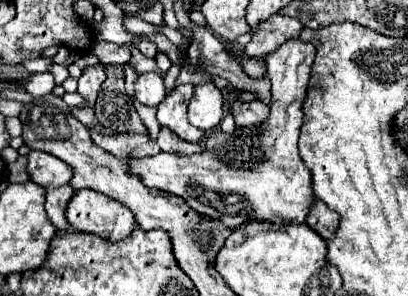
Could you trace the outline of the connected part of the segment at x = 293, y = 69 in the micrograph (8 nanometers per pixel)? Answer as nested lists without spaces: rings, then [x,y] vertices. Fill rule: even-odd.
[[[289,40],[277,52],[267,56],[267,76],[271,78],[271,104],[269,104],[269,118],[263,124],[251,128],[235,128],[233,134],[215,132],[207,138],[201,154],[177,156],[177,154],[161,152],[157,156],[143,160],[131,160],[131,158],[121,158],[121,160],[129,164],[129,170],[137,174],[145,182],[145,186],[181,196],[195,212],[207,218],[217,218],[231,230],[251,220],[259,220],[259,222],[263,220],[273,224],[303,224],[311,212],[315,194],[313,194],[313,180],[309,168],[299,158],[297,138],[299,138],[299,128],[303,124],[301,104],[307,94],[307,82],[309,82],[313,58],[315,58],[313,44],[305,44],[301,40]]]

